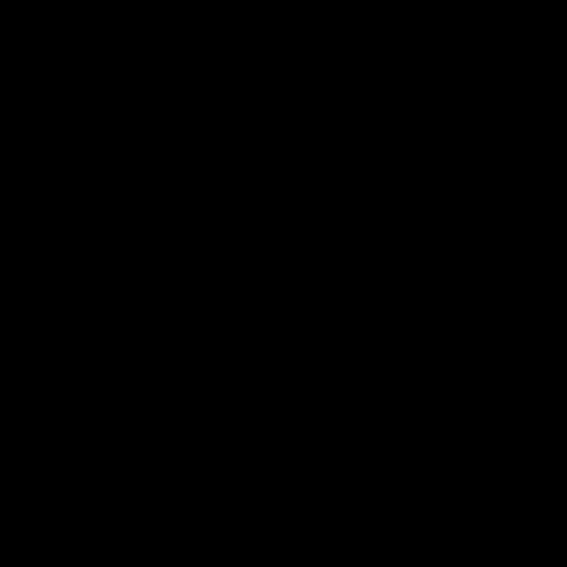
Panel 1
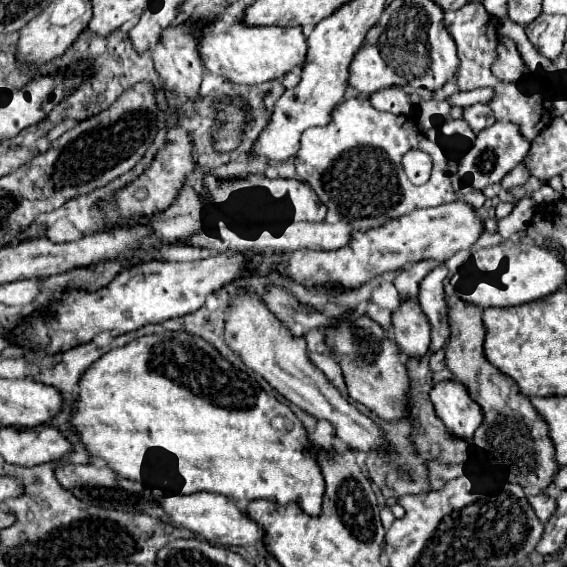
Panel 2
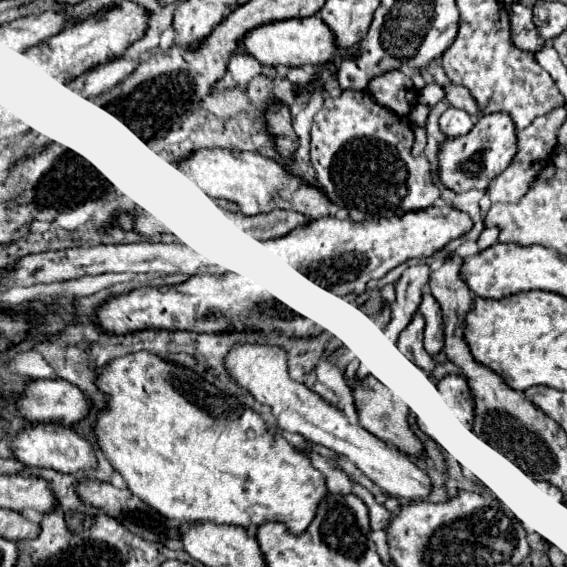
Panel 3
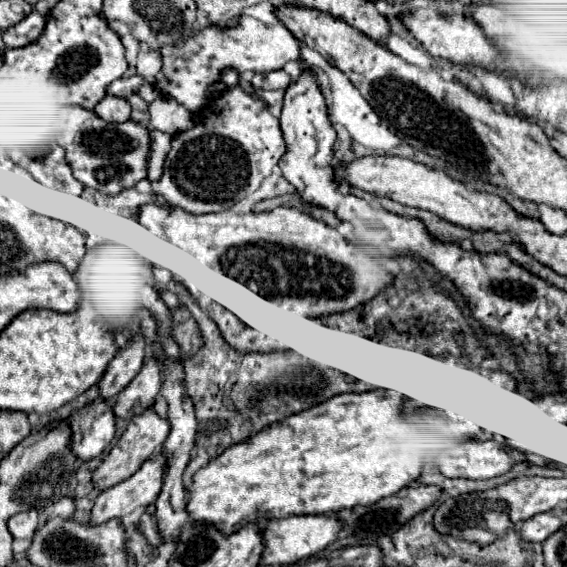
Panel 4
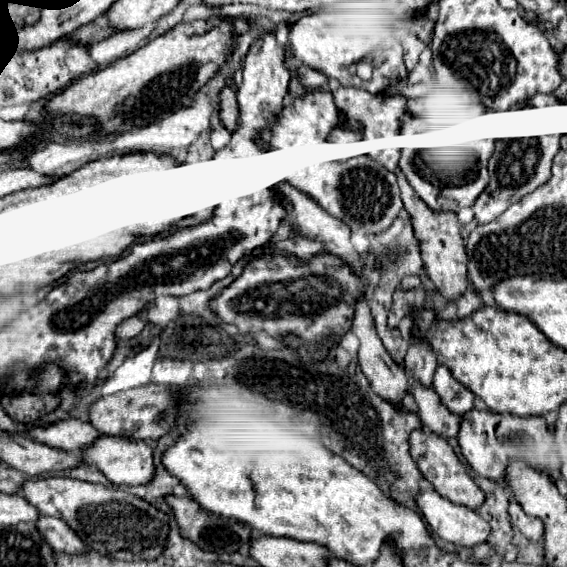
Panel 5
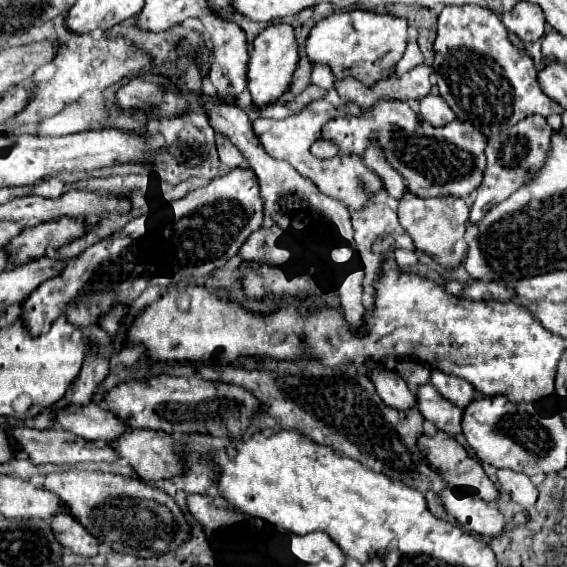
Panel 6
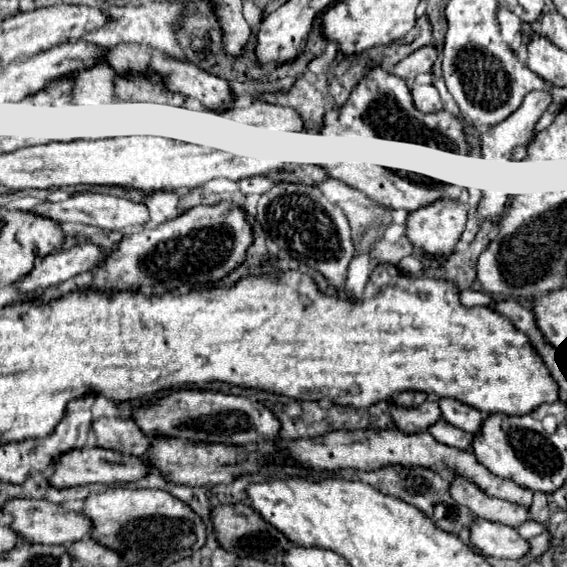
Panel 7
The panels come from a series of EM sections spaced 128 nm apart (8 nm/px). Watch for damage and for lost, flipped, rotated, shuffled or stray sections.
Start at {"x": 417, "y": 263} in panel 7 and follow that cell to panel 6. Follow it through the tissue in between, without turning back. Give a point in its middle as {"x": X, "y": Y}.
{"x": 405, "y": 258}

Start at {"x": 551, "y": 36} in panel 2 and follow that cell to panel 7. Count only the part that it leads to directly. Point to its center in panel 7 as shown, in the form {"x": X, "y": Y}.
{"x": 526, "y": 1}

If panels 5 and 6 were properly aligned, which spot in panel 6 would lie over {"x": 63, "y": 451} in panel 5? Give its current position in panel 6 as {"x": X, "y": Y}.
{"x": 58, "y": 437}

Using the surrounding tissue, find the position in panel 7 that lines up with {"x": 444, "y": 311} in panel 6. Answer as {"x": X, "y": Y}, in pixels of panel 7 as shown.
{"x": 444, "y": 323}

